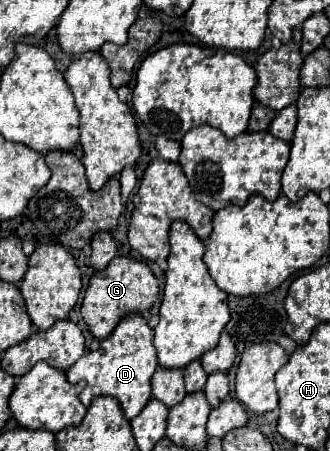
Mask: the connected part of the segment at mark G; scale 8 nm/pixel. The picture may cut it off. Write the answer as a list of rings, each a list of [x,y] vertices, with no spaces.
[[[117,255],[113,263],[109,263],[103,271],[95,271],[95,275],[89,279],[89,287],[81,303],[81,315],[89,331],[97,339],[105,339],[111,335],[111,331],[117,327],[123,315],[141,313],[149,309],[157,301],[157,295],[159,295],[159,281],[151,273],[147,263],[137,261],[129,255]]]

